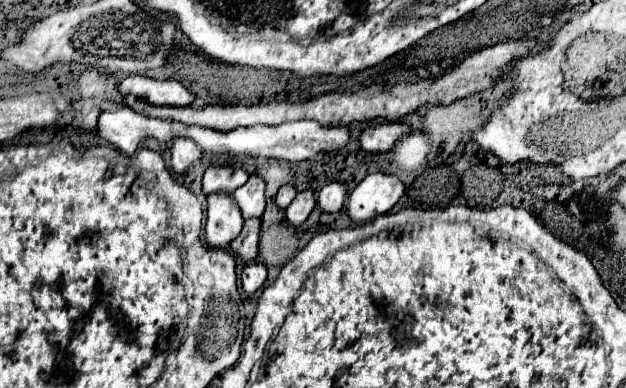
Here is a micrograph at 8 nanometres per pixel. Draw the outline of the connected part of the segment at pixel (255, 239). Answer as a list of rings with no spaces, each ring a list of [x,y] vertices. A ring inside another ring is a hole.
[[[251,217],[245,219],[241,233],[229,243],[229,247],[247,263],[253,261],[259,253],[259,227],[261,227],[261,219]]]

